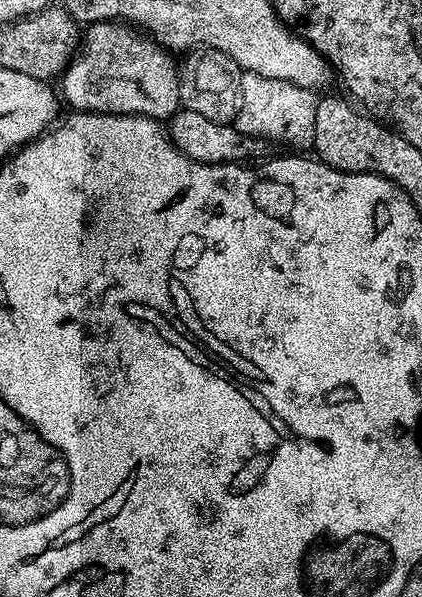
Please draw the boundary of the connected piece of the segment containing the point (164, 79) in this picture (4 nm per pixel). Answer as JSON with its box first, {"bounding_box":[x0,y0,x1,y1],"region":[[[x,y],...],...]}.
{"bounding_box":[59,20,181,120],"region":[[[118,20],[115,22],[90,22],[84,27],[81,40],[77,48],[77,53],[69,61],[69,67],[59,75],[59,94],[65,102],[77,112],[92,112],[94,114],[142,114],[145,118],[156,118],[158,120],[168,120],[177,113],[181,106],[180,88],[178,86],[178,63],[173,63],[174,55],[163,46],[158,46],[152,38],[146,36],[142,31]]]}

